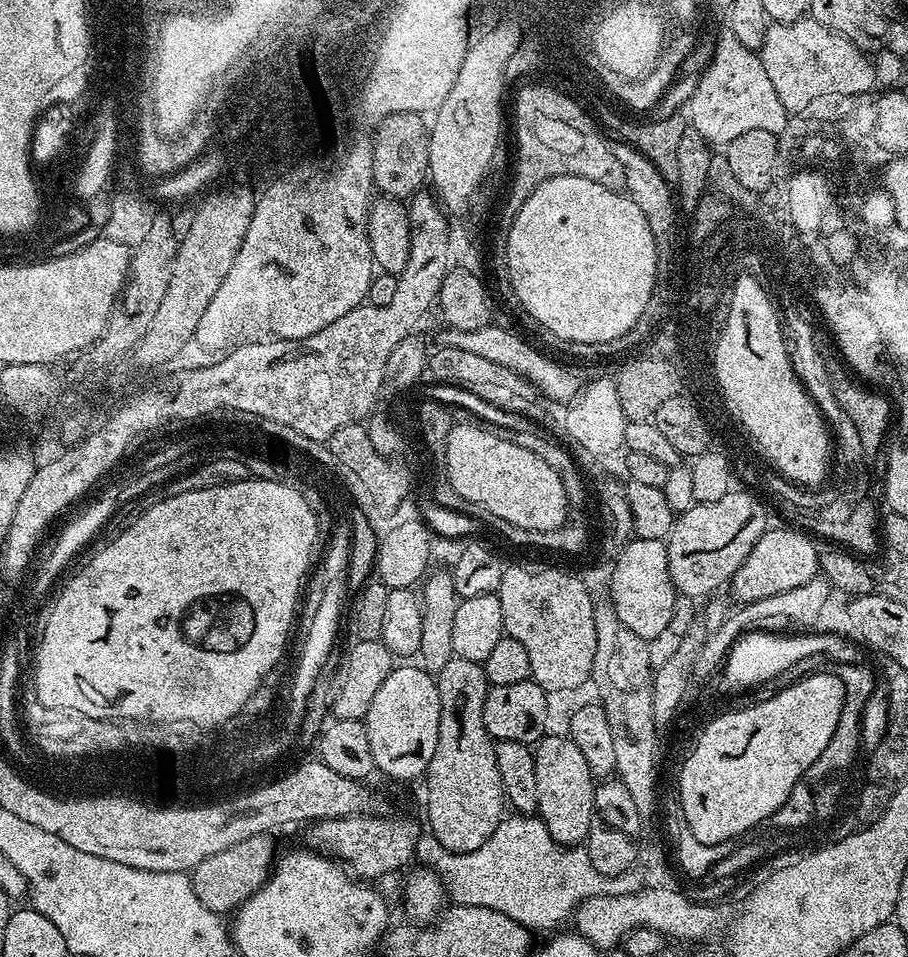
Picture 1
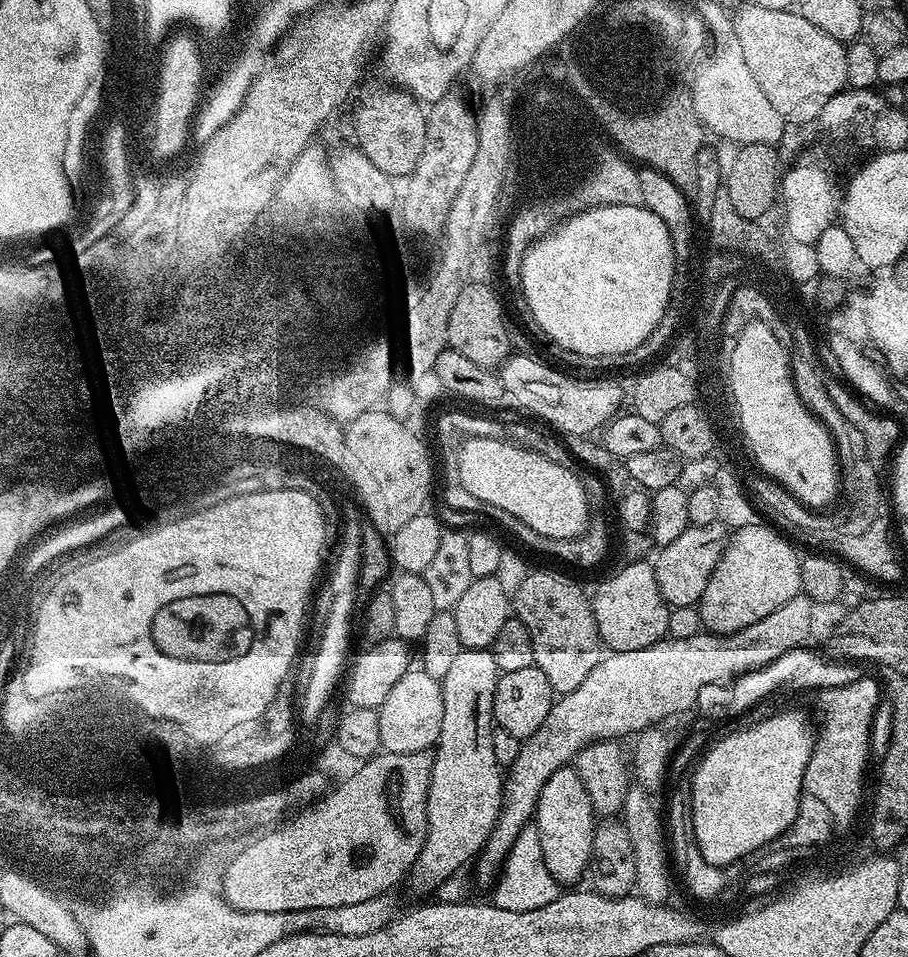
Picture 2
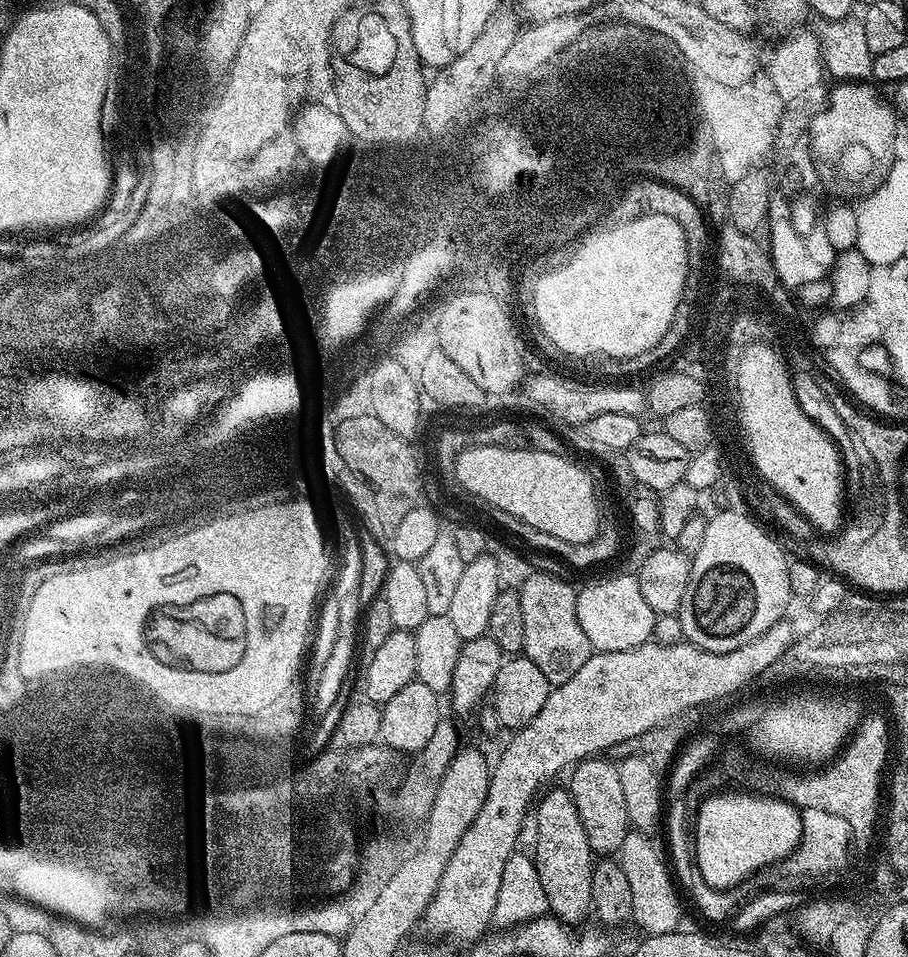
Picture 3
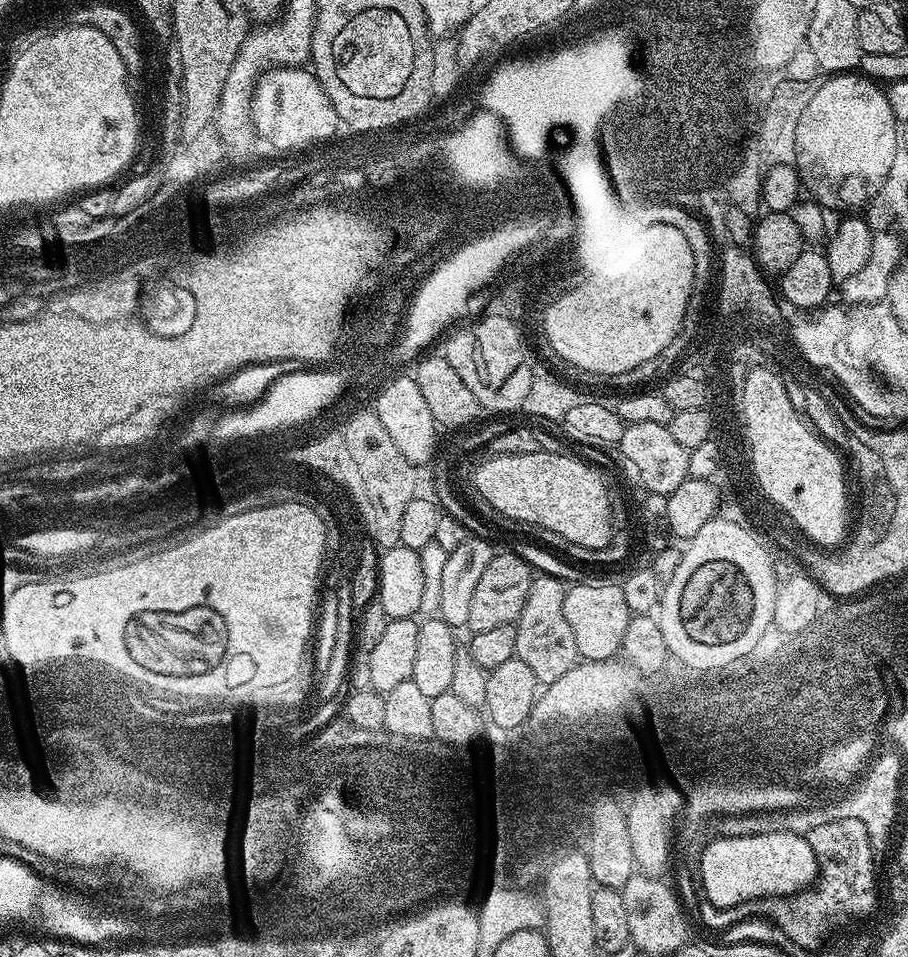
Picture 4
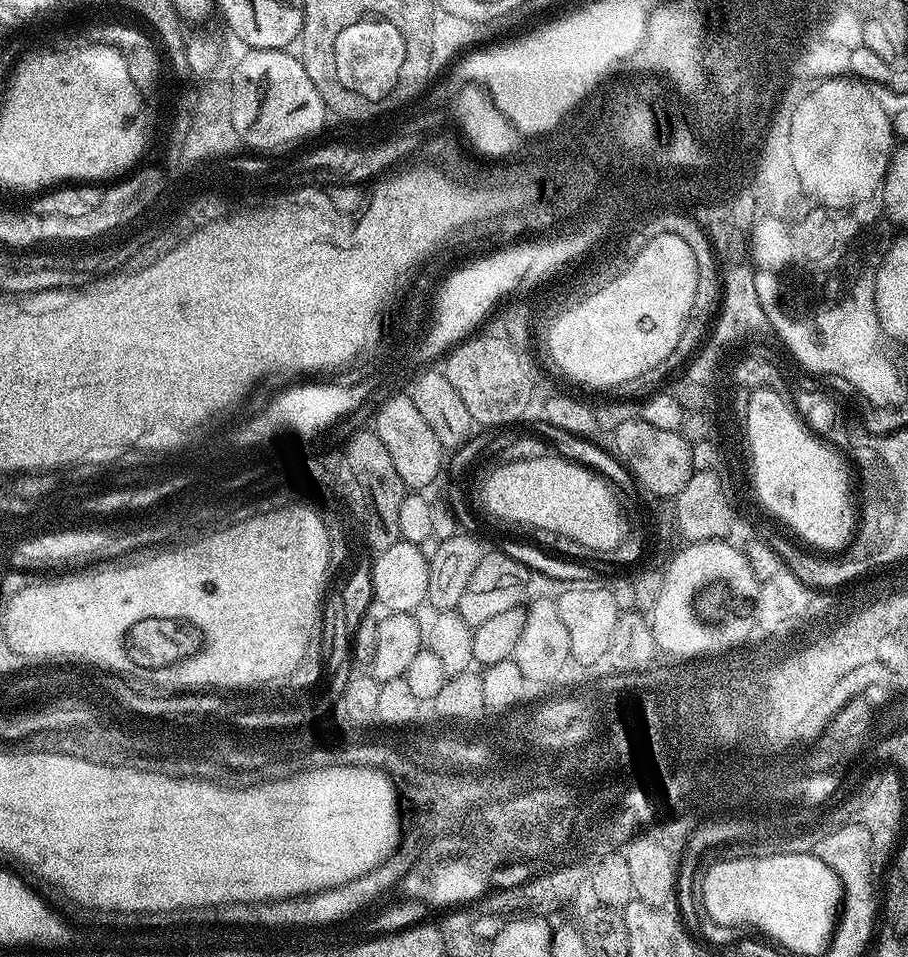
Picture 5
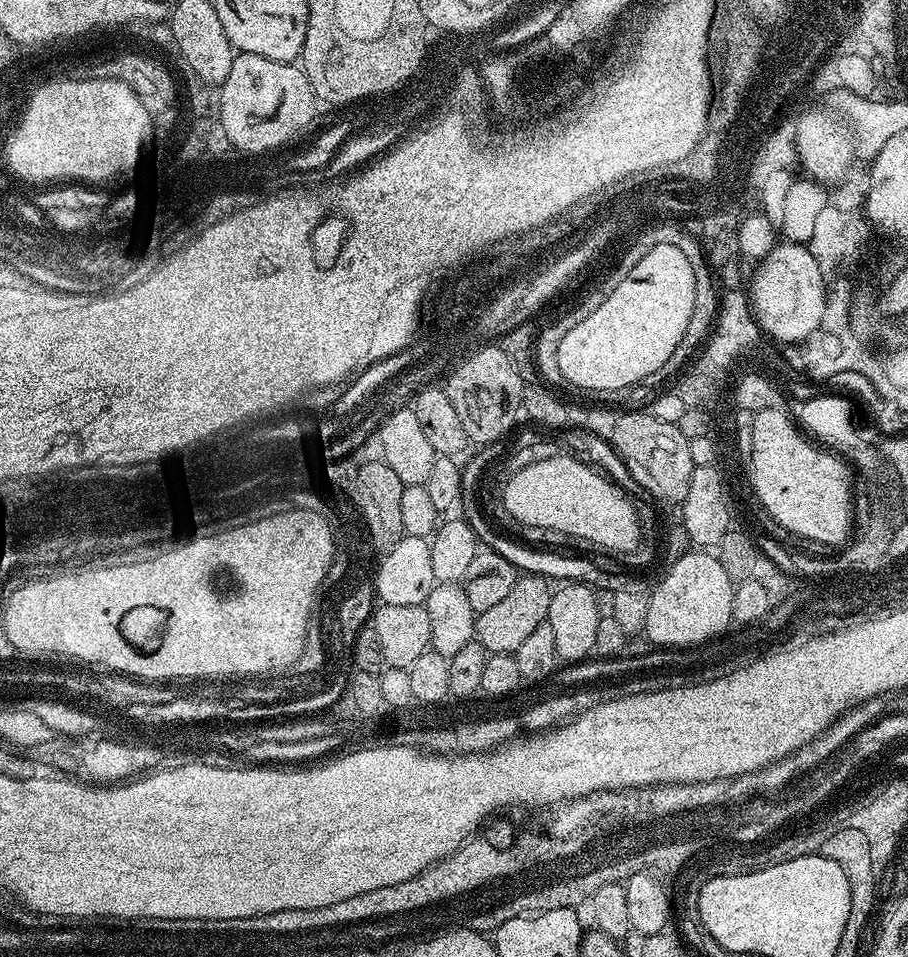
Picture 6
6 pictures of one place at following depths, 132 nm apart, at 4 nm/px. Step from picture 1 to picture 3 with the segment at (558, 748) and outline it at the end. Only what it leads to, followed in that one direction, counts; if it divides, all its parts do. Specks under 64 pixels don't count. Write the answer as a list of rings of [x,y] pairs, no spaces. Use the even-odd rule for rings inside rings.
[[[560,786],[553,792],[548,792],[539,797],[538,803],[534,808],[534,816],[536,812],[536,852],[534,851],[534,859],[536,861],[536,869],[538,870],[538,882],[542,882],[542,890],[546,890],[546,898],[548,899],[548,912],[555,916],[557,920],[563,921],[564,924],[569,926],[581,925],[587,916],[590,916],[592,912],[592,891],[590,890],[590,882],[592,881],[592,869],[594,867],[594,853],[590,842],[586,838],[586,830],[582,830],[582,818],[578,818],[578,806],[574,806],[574,798],[571,792],[568,791],[567,787]]]

